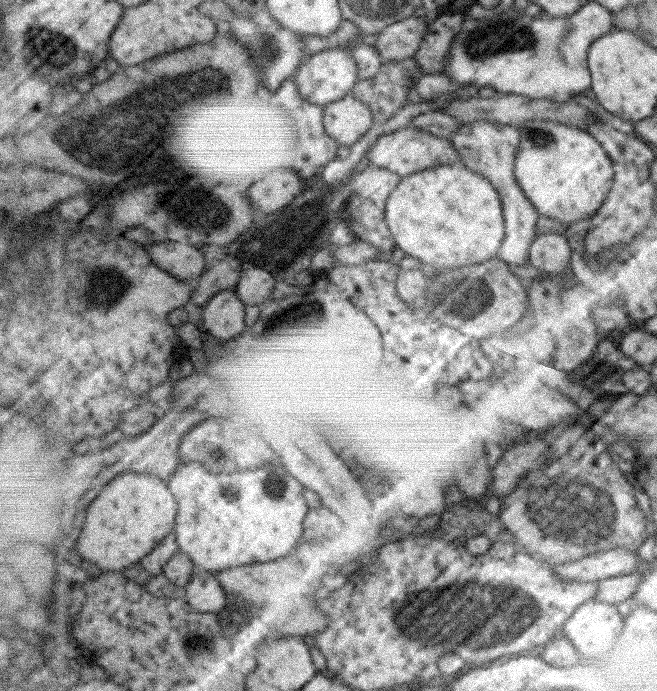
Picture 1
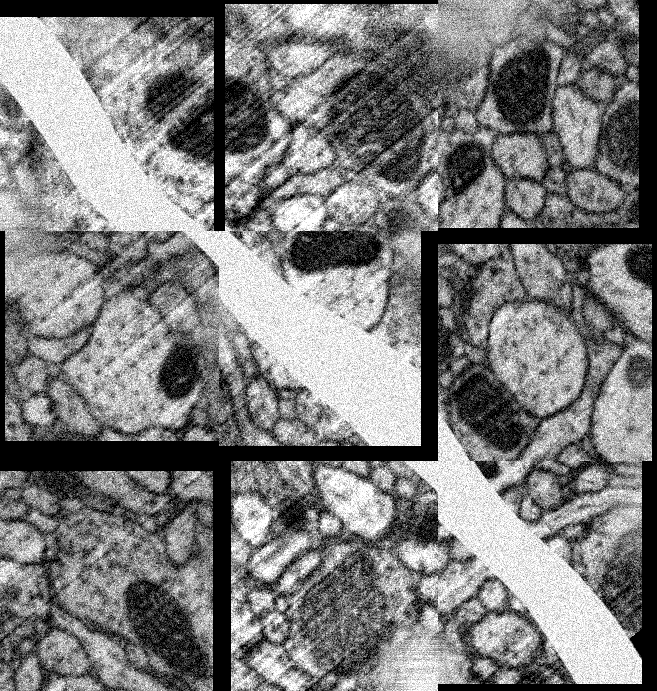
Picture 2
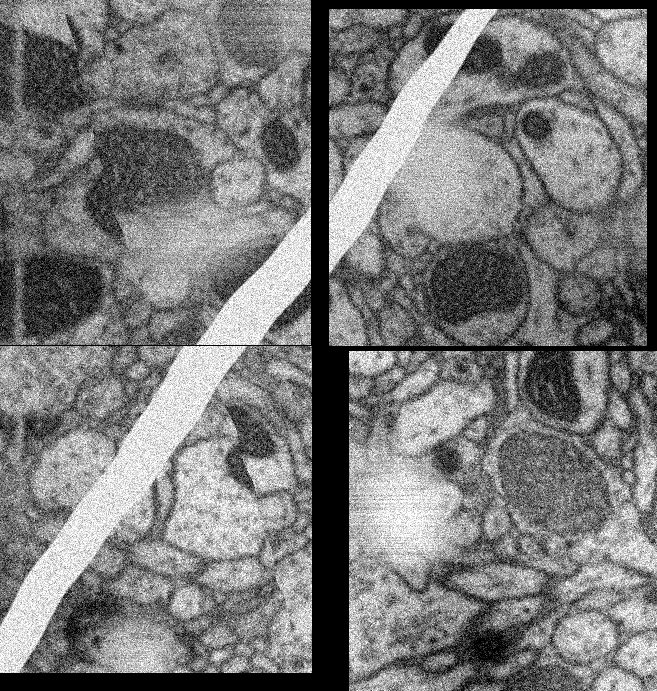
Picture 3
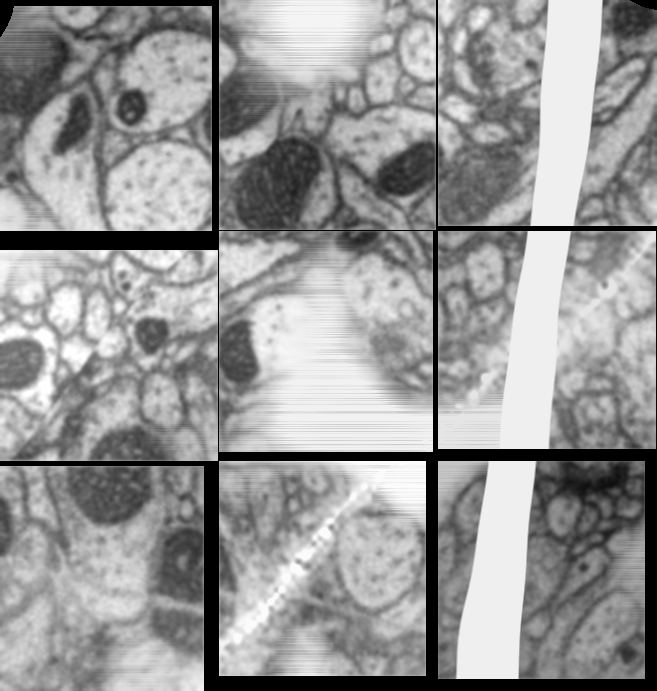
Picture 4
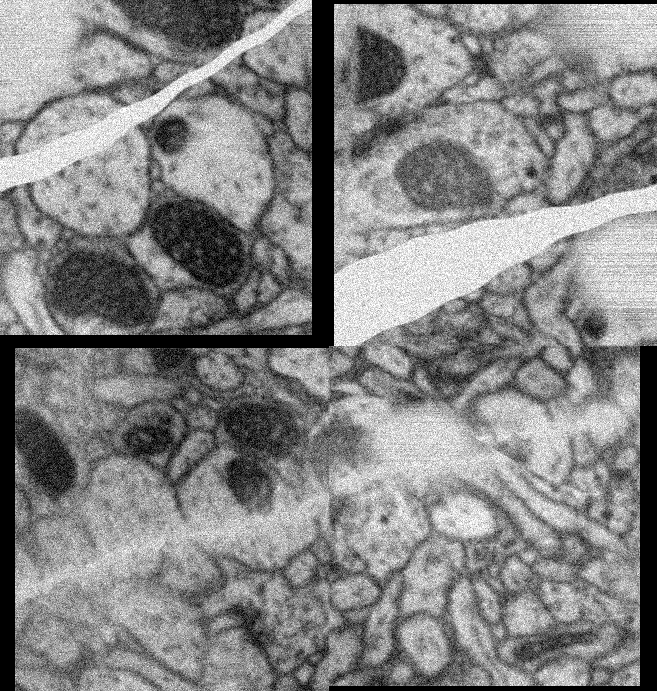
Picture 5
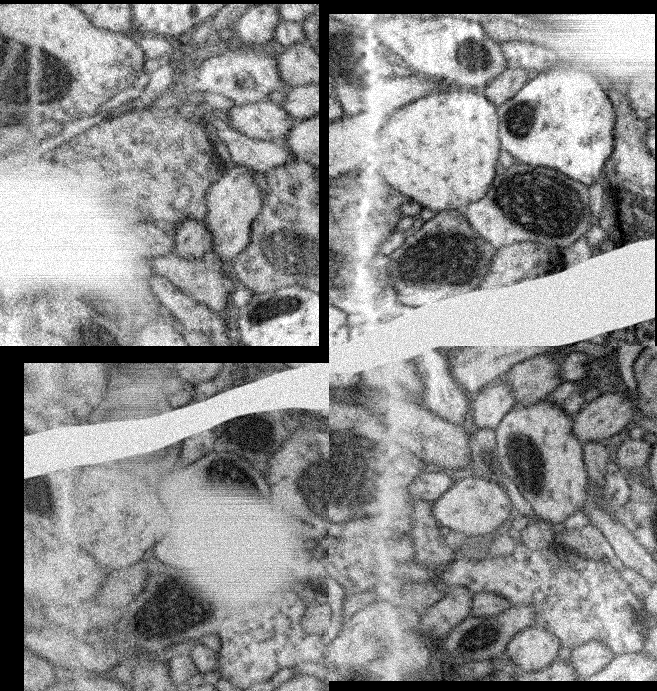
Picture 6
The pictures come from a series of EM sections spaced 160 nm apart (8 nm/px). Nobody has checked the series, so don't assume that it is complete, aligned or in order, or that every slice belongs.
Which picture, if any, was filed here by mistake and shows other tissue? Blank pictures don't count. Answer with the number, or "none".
none

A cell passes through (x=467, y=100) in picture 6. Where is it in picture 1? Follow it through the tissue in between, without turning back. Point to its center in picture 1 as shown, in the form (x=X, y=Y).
(x=448, y=216)

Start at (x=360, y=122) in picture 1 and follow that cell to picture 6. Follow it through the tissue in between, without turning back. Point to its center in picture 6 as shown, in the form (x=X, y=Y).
(x=303, y=102)

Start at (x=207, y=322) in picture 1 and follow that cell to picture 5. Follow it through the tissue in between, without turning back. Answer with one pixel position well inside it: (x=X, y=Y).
(x=219, y=371)

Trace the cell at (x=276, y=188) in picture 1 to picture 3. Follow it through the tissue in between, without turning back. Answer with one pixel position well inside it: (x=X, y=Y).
(x=237, y=184)

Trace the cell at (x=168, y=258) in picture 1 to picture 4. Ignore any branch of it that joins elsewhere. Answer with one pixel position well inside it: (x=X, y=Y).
(x=183, y=472)

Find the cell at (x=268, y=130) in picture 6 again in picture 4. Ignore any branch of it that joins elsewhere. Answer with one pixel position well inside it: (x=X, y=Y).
(x=96, y=322)

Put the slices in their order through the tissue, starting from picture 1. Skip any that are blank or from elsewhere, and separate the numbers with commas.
1, 2, 3, 4, 5, 6

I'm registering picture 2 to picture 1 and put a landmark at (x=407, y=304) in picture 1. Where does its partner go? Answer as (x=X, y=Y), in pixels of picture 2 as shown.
(x=454, y=384)

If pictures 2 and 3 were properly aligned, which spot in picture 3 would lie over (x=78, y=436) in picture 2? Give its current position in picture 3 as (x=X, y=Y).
(x=237, y=590)

